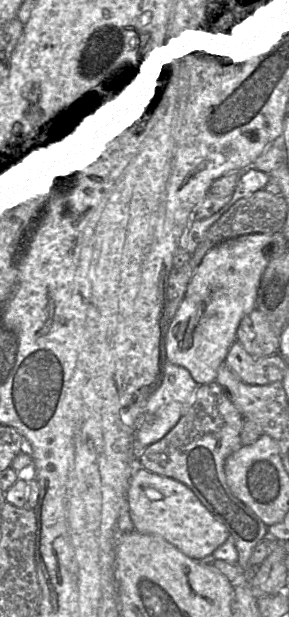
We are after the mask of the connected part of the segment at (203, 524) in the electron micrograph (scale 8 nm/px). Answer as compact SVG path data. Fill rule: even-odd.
M141 466L136 467L132 475L126 500L133 530L162 537L193 559L209 557L229 536L227 528L206 509L188 486Z

